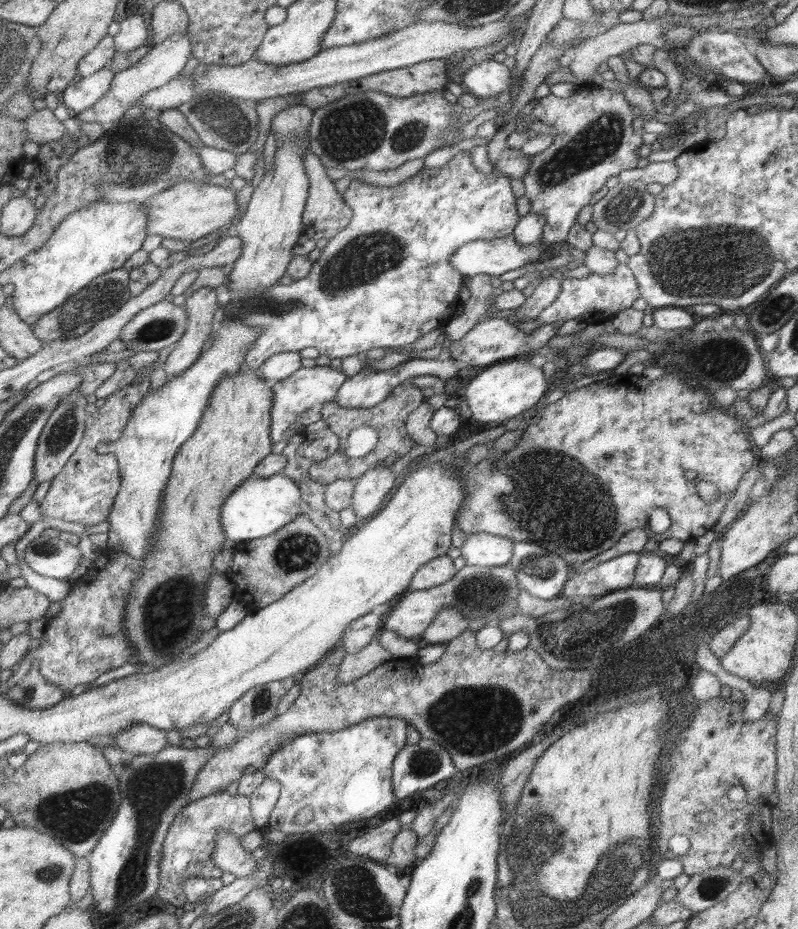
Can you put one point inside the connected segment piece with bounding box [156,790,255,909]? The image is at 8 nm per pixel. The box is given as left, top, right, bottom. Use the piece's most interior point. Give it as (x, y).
(187, 844)

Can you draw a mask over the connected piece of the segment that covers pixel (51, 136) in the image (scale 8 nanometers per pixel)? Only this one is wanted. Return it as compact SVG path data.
M34 109L31 114L23 119L26 140L41 146L43 143L60 140L64 136L63 123L53 116L49 109Z

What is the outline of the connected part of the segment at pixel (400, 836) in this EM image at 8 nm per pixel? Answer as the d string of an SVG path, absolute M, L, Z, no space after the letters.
M409 826L402 827L395 834L391 841L390 853L387 858L383 858L382 864L391 865L394 872L403 874L411 869L415 859L414 850L417 844L417 837Z

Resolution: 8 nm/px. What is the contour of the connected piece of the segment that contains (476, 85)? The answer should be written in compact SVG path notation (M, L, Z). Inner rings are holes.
M492 59L482 60L468 68L461 78L464 91L477 98L485 98L510 88L509 69Z

